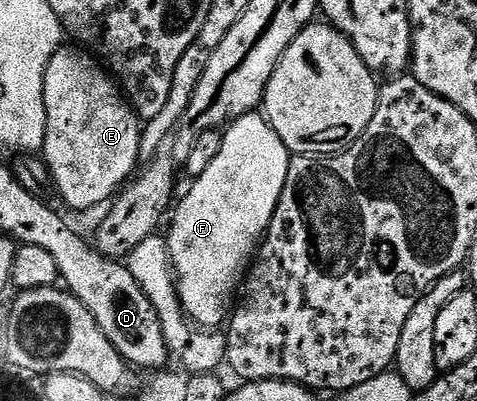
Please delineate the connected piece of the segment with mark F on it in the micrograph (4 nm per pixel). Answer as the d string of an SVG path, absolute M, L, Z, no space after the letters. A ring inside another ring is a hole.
M257 111L245 113L224 130L223 147L219 147L219 155L215 155L211 167L207 167L207 171L203 171L203 175L192 182L193 186L182 199L181 206L180 201L176 206L177 214L176 209L172 214L173 226L167 232L169 260L175 274L177 294L181 297L181 308L194 326L213 331L226 324L255 254L269 232L279 195L285 186L290 160L289 148L283 139L279 139L264 116Z

